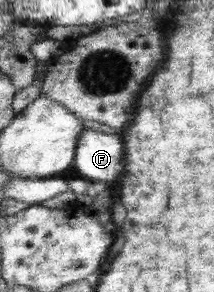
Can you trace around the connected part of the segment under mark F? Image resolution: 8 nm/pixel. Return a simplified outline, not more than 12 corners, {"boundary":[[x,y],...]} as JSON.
{"boundary":[[86,128],[74,167],[96,185],[118,185],[122,135]]}

